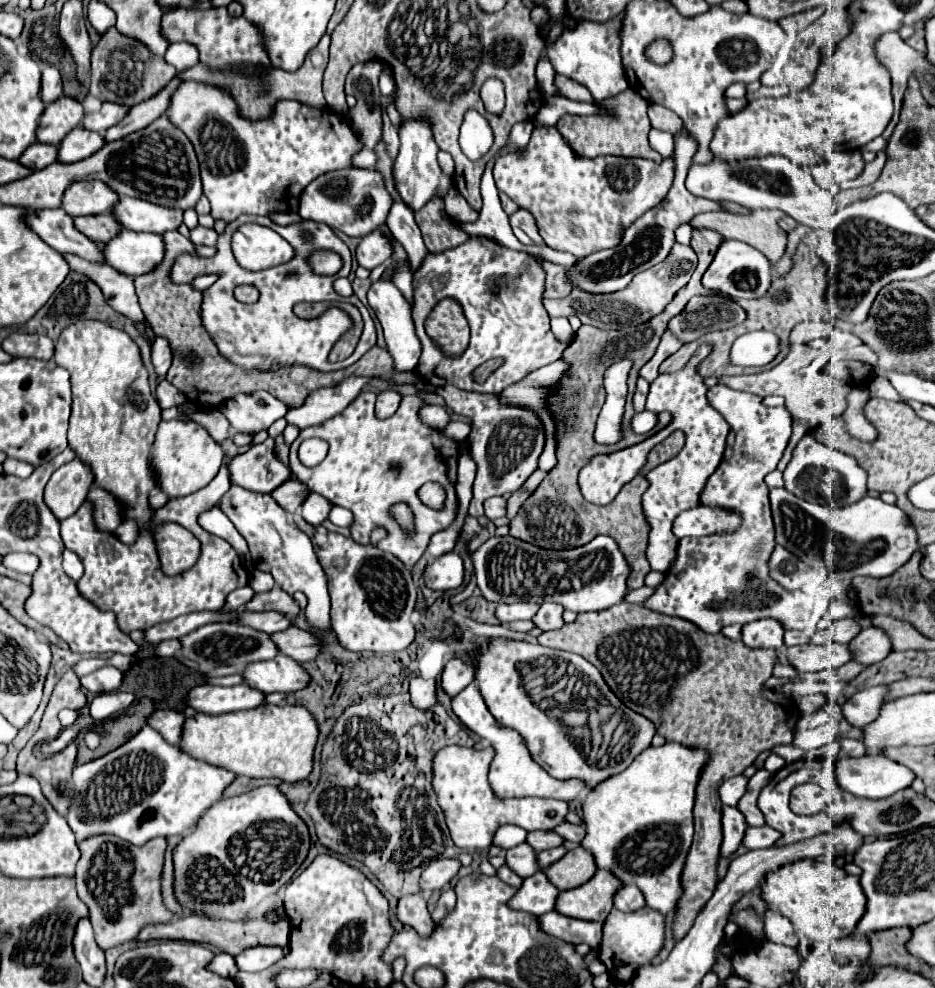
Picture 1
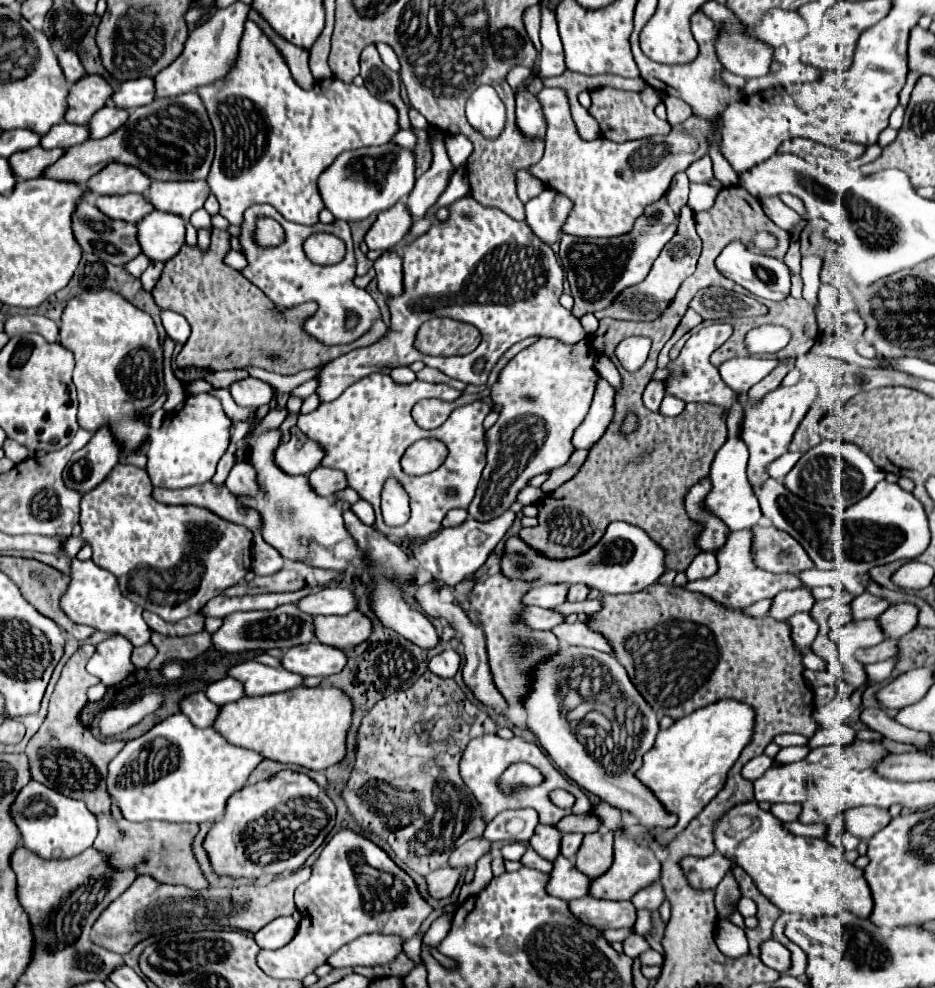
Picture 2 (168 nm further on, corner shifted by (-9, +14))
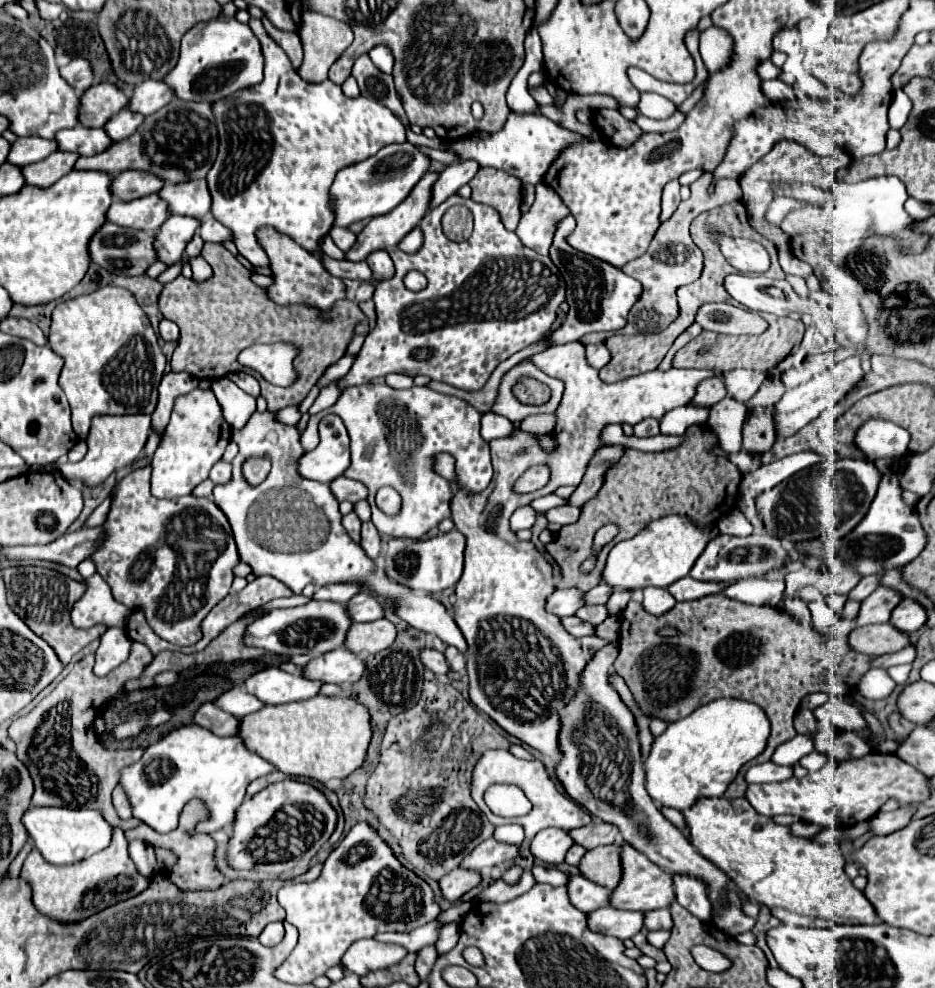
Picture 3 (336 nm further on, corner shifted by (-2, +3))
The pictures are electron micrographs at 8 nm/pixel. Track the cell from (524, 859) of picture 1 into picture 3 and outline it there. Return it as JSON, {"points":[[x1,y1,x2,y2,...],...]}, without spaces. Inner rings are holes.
{"points":[[543,829,537,833,531,841,531,853,535,859,549,863,549,865,559,865,565,859,567,849,573,845,573,839,567,835,563,829]]}

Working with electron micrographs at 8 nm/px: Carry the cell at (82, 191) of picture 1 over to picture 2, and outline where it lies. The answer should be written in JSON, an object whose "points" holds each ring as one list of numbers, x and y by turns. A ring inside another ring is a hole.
{"points":[[112,162,104,170,100,170,100,174,88,180,86,194,96,194,96,196,104,196,104,194,112,196,112,194,128,194,128,192,146,194,150,184,152,178,148,178,142,170,128,164]]}

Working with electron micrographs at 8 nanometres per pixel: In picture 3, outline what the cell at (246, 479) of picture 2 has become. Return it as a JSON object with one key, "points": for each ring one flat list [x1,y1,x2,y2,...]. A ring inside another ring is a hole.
{"points":[[217,461,217,465,211,469,211,475,209,475,209,479,215,485,225,485,225,481,229,481,229,477,231,477,231,465,225,461]]}

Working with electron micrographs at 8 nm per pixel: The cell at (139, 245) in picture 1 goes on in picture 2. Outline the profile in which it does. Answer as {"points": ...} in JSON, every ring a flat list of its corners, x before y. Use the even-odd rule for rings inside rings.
{"points":[[154,210,148,218,144,218,144,222,138,224,142,252,148,254,152,262,166,262,168,258,174,258,184,244,184,232,186,222,172,212]]}

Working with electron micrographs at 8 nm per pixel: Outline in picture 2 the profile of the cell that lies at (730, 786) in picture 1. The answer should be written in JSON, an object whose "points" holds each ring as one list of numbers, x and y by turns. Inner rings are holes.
{"points":[[762,754,762,756,752,758,752,760,744,766,742,774,744,774,744,778,748,778,748,780,756,780,756,778,760,778,772,764,774,764,774,758,768,758,766,754]]}

